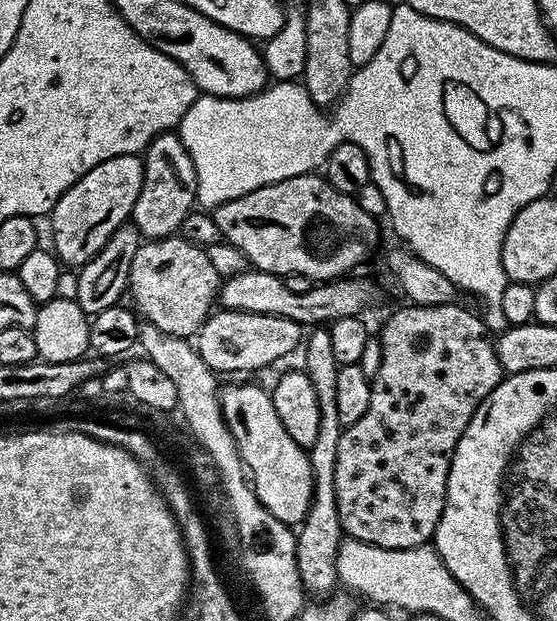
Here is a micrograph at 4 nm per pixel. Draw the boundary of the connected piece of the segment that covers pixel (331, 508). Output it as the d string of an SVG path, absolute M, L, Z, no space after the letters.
M323 326L314 327L306 337L303 351L305 350L305 373L312 382L312 387L315 388L316 399L319 400L319 431L315 440L315 444L309 447L309 463L312 464L313 472L313 502L309 506L308 515L304 522L300 525L297 532L297 550L296 560L299 568L300 580L304 585L306 593L310 595L321 594L323 596L330 593L338 583L337 577L337 552L343 541L343 531L341 521L338 518L337 497L335 496L334 476L335 476L335 458L338 456L339 436L343 429L339 420L339 412L336 411L336 379L337 361L334 356L334 344L328 329Z

